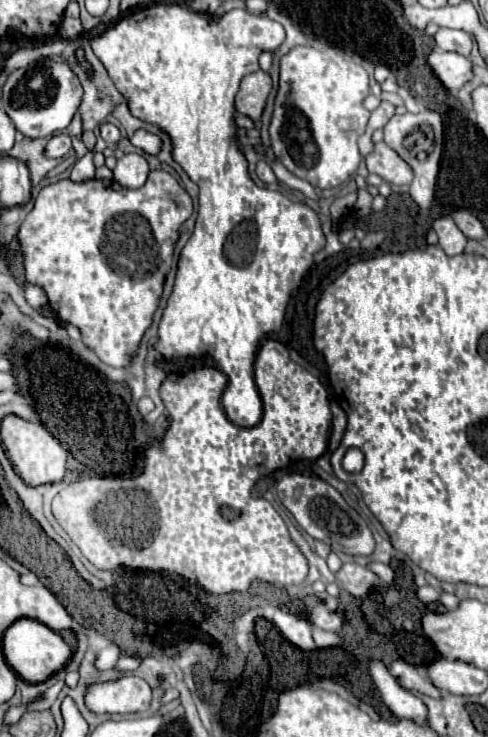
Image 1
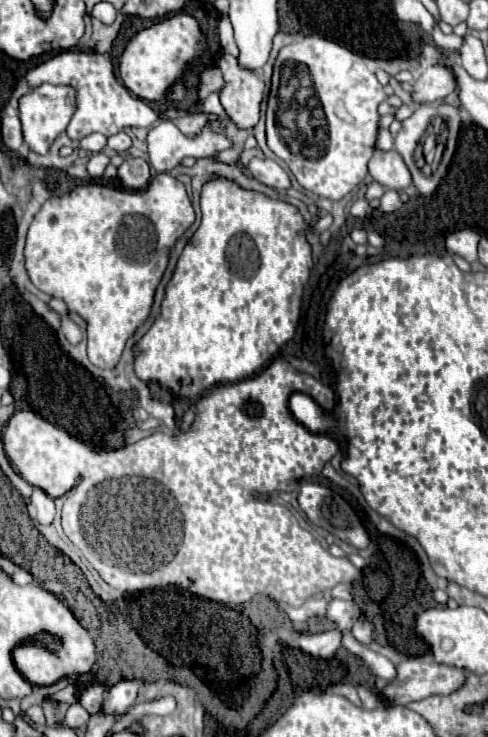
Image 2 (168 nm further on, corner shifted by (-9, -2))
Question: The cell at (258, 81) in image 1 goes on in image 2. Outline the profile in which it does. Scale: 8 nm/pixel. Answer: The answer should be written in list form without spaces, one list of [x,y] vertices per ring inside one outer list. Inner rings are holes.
[[[225,53],[219,59],[219,67],[225,77],[225,89],[221,91],[221,105],[225,107],[225,111],[229,113],[229,117],[237,127],[241,129],[255,127],[259,121],[265,91],[263,79],[257,73],[239,67],[239,61],[229,53]]]

